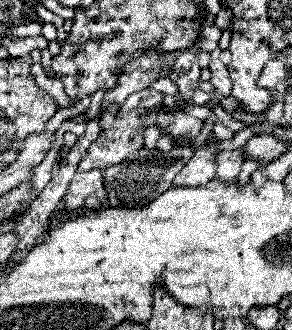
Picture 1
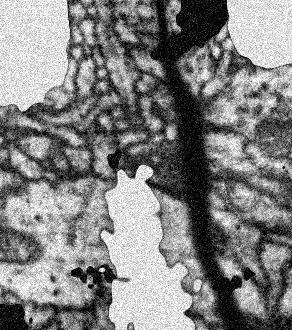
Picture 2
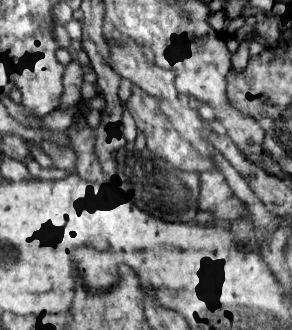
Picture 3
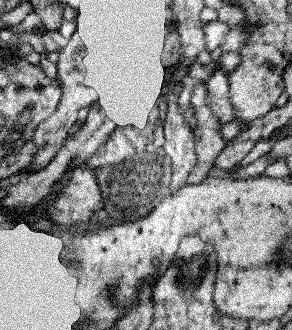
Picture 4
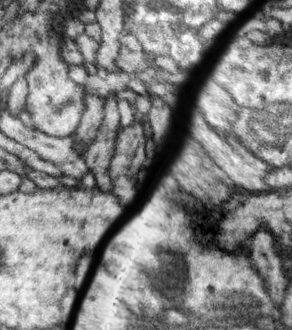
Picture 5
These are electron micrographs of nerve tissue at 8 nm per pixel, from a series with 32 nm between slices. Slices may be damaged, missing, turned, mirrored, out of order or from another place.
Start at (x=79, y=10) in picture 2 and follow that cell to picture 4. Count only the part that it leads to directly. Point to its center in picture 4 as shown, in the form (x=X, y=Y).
(x=229, y=14)

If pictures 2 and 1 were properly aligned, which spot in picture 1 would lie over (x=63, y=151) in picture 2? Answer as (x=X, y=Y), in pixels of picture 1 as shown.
(x=250, y=151)

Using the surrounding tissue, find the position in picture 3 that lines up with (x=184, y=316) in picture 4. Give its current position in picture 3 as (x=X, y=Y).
(x=106, y=311)

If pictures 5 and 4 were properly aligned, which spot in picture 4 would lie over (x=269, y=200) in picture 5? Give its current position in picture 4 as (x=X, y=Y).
(x=5, y=215)

